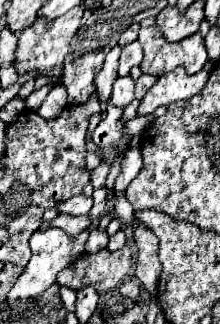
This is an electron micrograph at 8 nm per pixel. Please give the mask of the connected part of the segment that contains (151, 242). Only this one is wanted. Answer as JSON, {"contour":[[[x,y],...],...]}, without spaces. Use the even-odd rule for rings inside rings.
{"contour":[[[137,226],[133,230],[133,236],[135,236],[135,244],[137,244],[135,276],[141,280],[143,288],[149,294],[155,294],[159,274],[161,274],[161,264],[159,264],[159,256],[157,256],[159,240],[147,226]]]}

